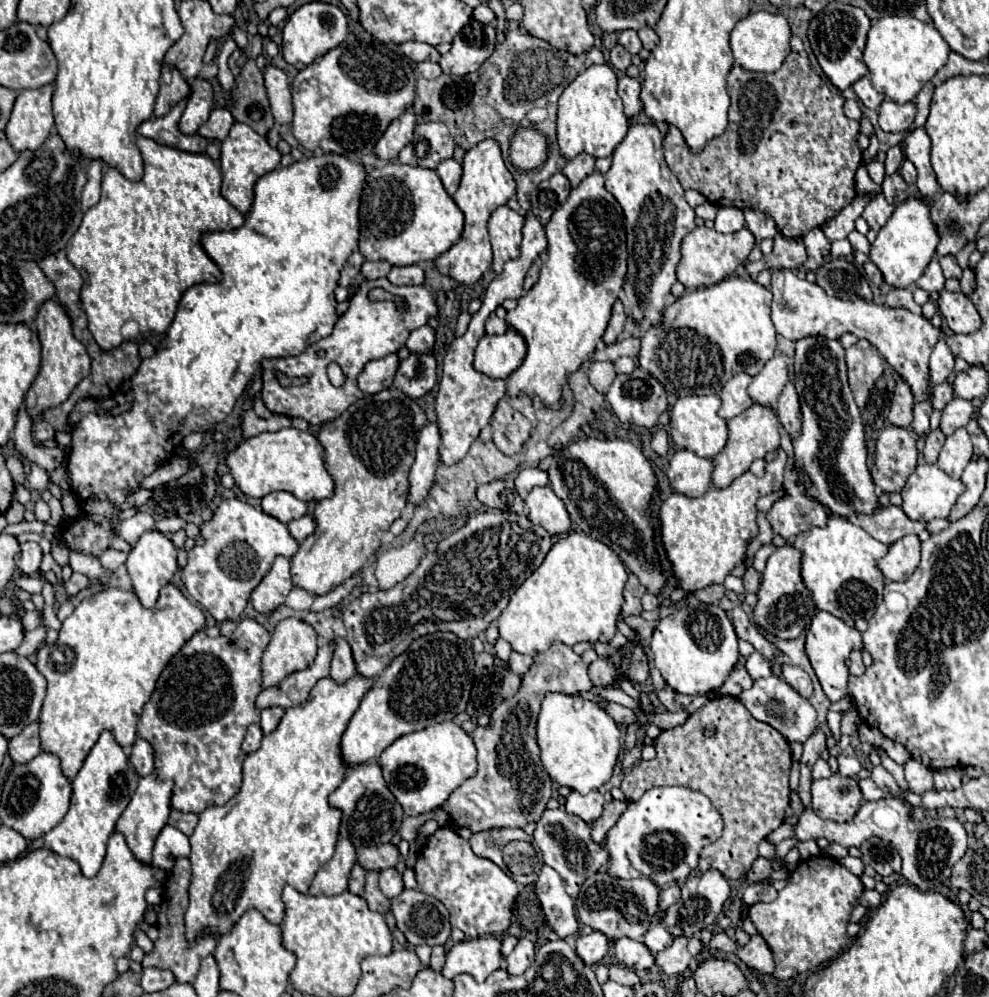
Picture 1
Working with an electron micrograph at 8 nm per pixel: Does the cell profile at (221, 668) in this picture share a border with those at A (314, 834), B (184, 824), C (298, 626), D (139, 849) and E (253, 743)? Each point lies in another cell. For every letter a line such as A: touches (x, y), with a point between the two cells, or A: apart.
A: touches (231, 797)
B: touches (185, 811)
C: touches (261, 661)
D: touches (172, 786)
E: touches (245, 735)

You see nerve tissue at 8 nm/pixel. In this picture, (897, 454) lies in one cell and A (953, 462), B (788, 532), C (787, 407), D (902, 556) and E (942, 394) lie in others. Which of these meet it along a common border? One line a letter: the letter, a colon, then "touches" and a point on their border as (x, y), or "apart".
A: apart
B: apart
C: apart
D: apart
E: apart

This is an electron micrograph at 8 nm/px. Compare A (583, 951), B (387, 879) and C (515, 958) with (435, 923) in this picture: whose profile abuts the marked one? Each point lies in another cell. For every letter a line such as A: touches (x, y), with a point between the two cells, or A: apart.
A: apart
B: touches (397, 895)
C: apart

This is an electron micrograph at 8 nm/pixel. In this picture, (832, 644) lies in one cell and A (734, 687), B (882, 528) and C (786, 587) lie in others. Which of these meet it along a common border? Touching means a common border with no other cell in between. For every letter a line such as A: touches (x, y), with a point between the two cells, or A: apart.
A: apart
B: apart
C: touches (811, 621)

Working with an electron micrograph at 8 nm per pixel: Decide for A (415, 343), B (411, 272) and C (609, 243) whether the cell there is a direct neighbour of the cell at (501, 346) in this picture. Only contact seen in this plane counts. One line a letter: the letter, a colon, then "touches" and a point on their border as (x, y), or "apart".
A: apart
B: apart
C: touches (524, 354)

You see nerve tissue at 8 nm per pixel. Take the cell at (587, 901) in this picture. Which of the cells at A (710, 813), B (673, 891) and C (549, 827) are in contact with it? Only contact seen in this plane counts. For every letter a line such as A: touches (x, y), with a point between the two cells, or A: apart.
A: touches (632, 878)
B: touches (658, 900)
C: touches (586, 879)

